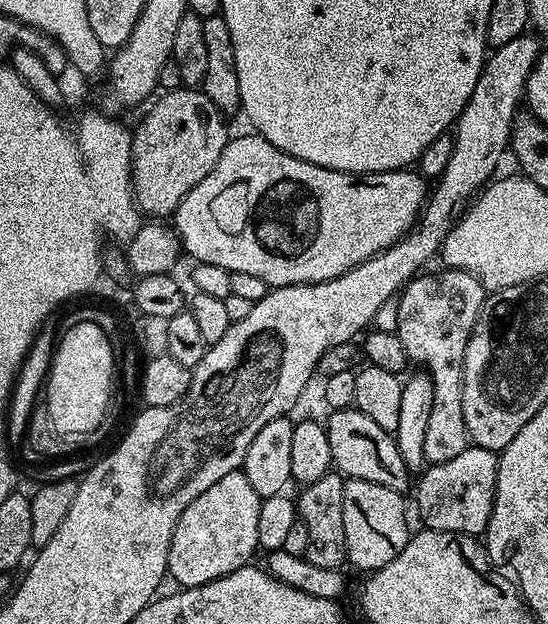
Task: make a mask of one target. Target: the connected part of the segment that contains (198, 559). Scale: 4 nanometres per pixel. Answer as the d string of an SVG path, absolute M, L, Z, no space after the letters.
M242 470L233 473L225 473L217 485L209 485L201 497L189 501L189 509L181 513L177 525L173 529L173 541L169 545L169 561L167 562L167 574L173 580L176 579L180 588L200 587L214 579L225 577L237 569L248 566L260 550L257 541L257 513L260 505L259 494L249 485Z

